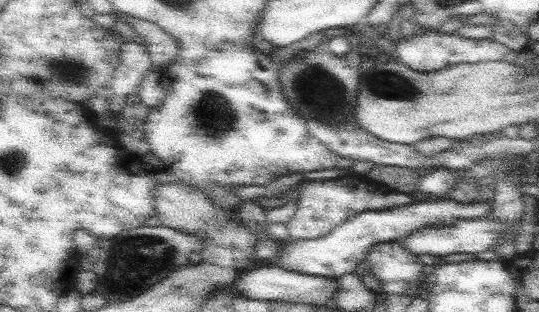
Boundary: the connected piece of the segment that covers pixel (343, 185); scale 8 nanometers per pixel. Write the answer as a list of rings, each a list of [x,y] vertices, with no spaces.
[[[356,172],[325,181],[303,181],[294,186],[294,190],[297,191],[298,208],[287,222],[289,242],[323,237],[333,231],[335,226],[365,211],[389,210],[416,202],[411,195],[393,190],[383,182],[373,181],[368,175]]]

